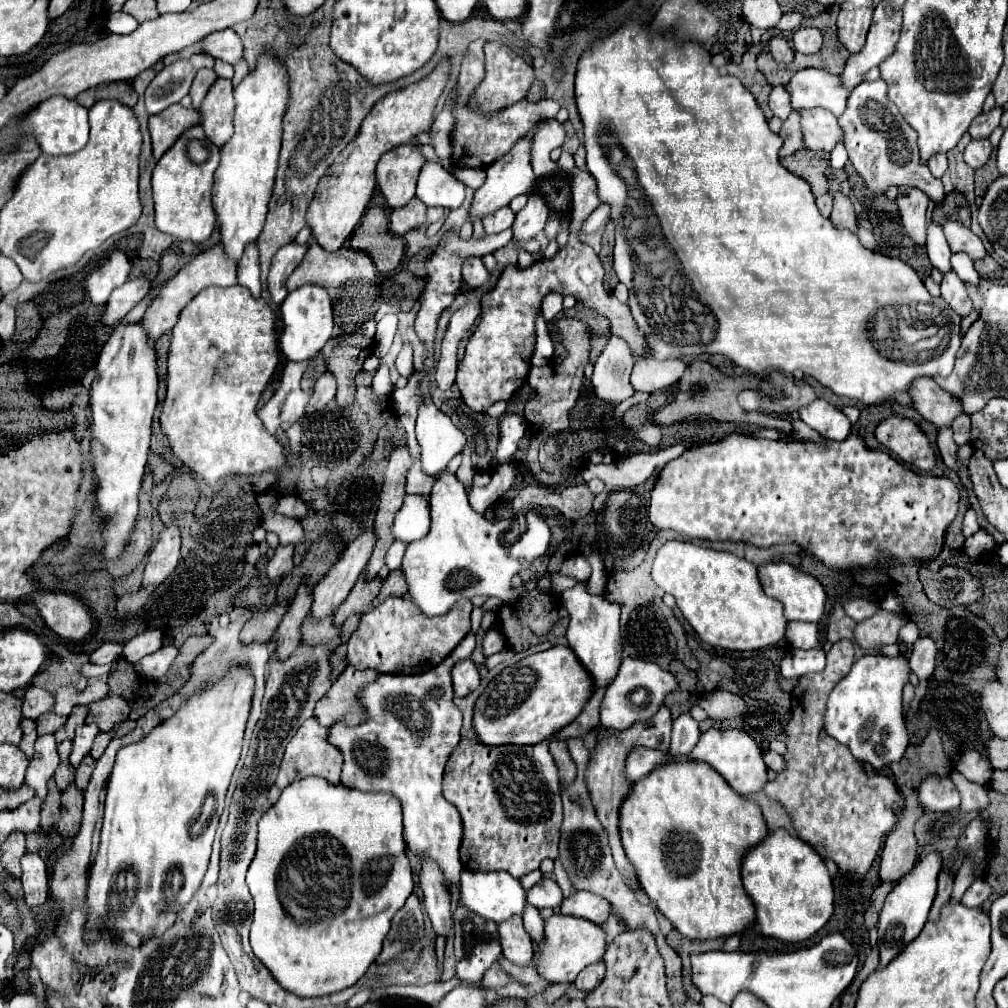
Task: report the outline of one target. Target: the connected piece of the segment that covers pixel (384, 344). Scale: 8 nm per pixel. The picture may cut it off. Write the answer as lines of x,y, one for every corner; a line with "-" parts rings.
396,314
382,316
382,320
376,326
376,348
374,348
376,356
380,356
380,358
386,356
386,352
392,344
392,338
396,334
396,326
398,326
398,316

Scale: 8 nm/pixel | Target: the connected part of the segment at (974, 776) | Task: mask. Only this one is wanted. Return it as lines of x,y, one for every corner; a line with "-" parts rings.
966,750
962,756
958,756
954,760
954,770
964,774
968,780
986,786
990,776
992,776
992,764
988,762
988,758
976,750

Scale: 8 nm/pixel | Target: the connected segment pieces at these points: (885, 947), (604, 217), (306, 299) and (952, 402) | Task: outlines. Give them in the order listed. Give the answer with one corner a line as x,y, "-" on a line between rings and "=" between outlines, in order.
930,852
922,860
916,860
912,870
908,874
904,874
904,878
900,878
900,882
896,882
892,892
886,896
886,902
880,912
880,922
878,922
878,926
880,926
880,930
878,930
880,966
886,966
894,956
898,956
900,950
906,944
910,944
924,928
924,924
928,920
928,912
936,898
940,868
942,868
942,856
938,852
=
600,204
590,216
588,216
588,220
584,222
584,226
582,226
582,232
594,232
594,230
598,230
598,228
602,228
608,220
610,220
610,208
606,206
606,204
=
304,284
290,292
286,300
280,304
280,314
282,314
282,336
280,336
280,350
288,360
302,362
308,358
314,358
324,344
332,338
332,328
334,328
334,314
332,314
332,302
328,292
322,286
316,284
=
918,378
916,386
908,390
912,408
934,426
950,426
962,414
962,404
952,394
940,390
932,378

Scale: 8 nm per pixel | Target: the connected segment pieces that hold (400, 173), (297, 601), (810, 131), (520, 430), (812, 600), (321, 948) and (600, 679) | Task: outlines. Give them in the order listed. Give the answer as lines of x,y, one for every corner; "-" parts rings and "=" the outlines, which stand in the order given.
396,146
378,162
378,186
392,208
406,206
416,196
416,180
426,158
420,146
=
306,580
302,582
302,586
298,588
288,612
284,614
278,630
274,632
274,640
278,642
276,652
280,654
280,658
288,658
300,644
300,628
304,618
310,612
310,604
312,604
312,592
308,590
=
822,108
800,110
802,128
804,128
804,144
808,150
832,152
836,144
842,142
844,134
840,134
838,118
=
502,414
498,416
498,428
500,428
500,444
498,444
498,464
512,458
512,454
518,448
520,438
526,432
526,418
520,414
=
770,560
770,562
764,562
758,566
758,578
760,578
764,592
770,598
776,598
784,604
788,620
820,622
820,618
824,614
824,606
826,606
826,592
814,576
798,570
796,566
792,566
786,560
=
308,776
308,778
288,784
284,792
280,794
278,802
270,810
266,810
258,822
258,848
248,868
246,884
254,898
250,944
252,944
254,954
262,960
262,964
268,966
276,982
280,982
280,986
286,988
288,992
302,996
302,998
328,996
328,994
336,994
340,990
350,988
364,976
368,966
378,958
382,950
382,940
386,938
390,930
392,916
404,906
406,898
414,892
412,866
406,856
406,844
402,836
402,810
400,810
398,798
394,794
366,794
360,790
348,790
342,784
330,784
328,780
320,776
=
586,582
576,584
574,588
566,590
562,594
562,602
570,612
570,624
566,632
566,640
580,660
588,674
592,676
592,686
598,690
600,686
606,686
616,678
618,666
624,660
622,654
622,640
620,640
620,606
614,602
608,602
604,596
592,596
586,590

